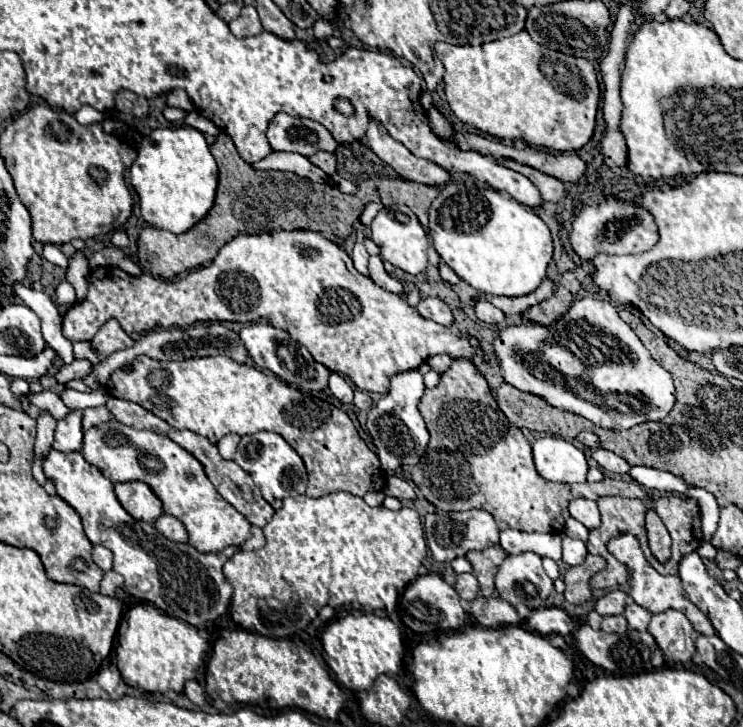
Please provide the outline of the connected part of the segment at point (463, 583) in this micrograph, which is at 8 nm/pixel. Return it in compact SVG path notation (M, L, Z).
M459 574L455 590L463 600L477 598L479 596L479 582L477 582L475 574Z

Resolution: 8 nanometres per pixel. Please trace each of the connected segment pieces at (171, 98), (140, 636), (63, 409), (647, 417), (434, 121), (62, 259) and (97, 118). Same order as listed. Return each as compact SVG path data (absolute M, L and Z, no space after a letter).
M171 90L167 94L167 106L173 106L173 108L181 108L185 112L191 112L193 110L193 102L189 100L187 92L185 90Z
M135 604L119 622L117 630L117 646L115 646L115 660L117 668L125 680L127 686L143 690L143 692L183 692L183 686L187 680L195 680L195 670L201 664L203 656L212 654L212 645L199 634L199 630L185 622L179 622L177 618L165 614L154 604Z
M41 392L41 394L37 394L39 398L33 402L35 406L39 406L41 410L49 410L51 414L53 414L53 418L55 416L65 416L65 414L69 414L71 410L61 402L61 398L59 398L59 394L53 394L53 392Z
M591 296L575 300L569 312L549 328L539 324L507 326L493 340L493 348L503 366L507 384L545 398L551 406L579 414L601 428L625 430L643 422L657 422L663 420L675 404L671 374L651 358L637 334L619 318L617 308L605 300L595 300Z
M429 106L427 114L429 114L431 128L433 128L433 132L435 132L437 136L441 136L441 138L451 138L451 136L455 134L451 122L449 122L449 120L447 120L447 118L445 118L445 116L435 108L435 106Z
M45 244L43 246L43 258L61 266L61 268L67 268L67 264L69 264L69 258L55 244Z
M81 106L81 110L77 110L77 120L81 124L93 124L93 122L103 122L105 114L101 114L99 110L93 110L91 106Z

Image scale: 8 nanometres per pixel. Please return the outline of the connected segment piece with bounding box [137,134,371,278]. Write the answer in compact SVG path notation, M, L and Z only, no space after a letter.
M225 134L217 136L215 144L211 146L211 154L219 166L219 186L215 204L207 216L179 236L153 226L147 226L139 232L139 266L157 278L173 278L175 274L205 264L207 260L211 262L223 244L241 234L315 230L339 238L349 238L353 234L353 224L359 220L365 204L371 202L371 194L361 186L357 194L343 194L331 184L315 184L293 172L255 170L245 164Z

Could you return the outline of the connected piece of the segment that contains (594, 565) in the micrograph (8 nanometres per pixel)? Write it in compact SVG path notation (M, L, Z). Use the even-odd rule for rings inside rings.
M588 554L585 562L579 566L569 567L563 580L565 583L565 600L569 604L585 604L591 598L589 578L605 568L605 560L601 556Z

